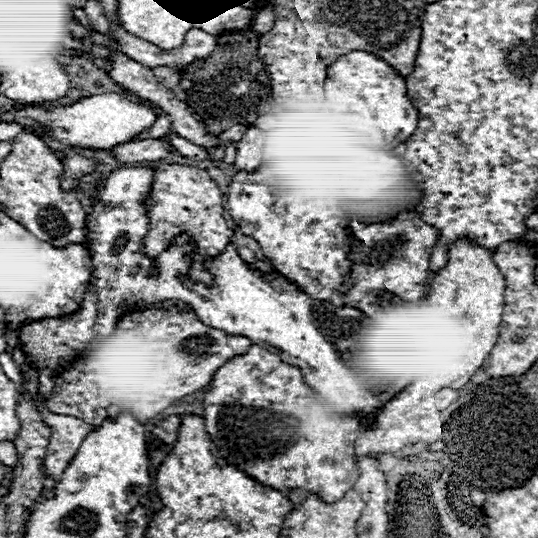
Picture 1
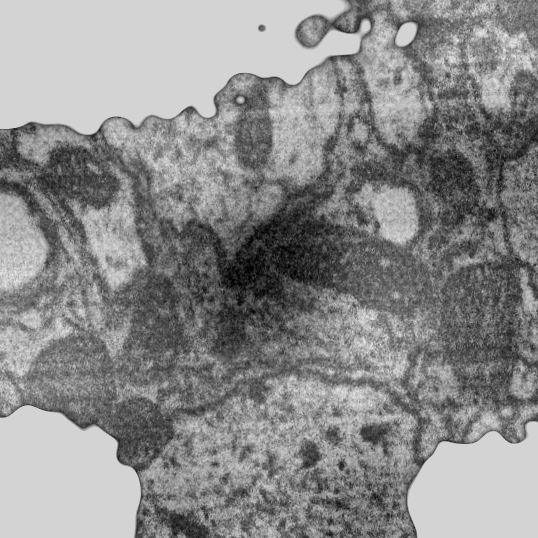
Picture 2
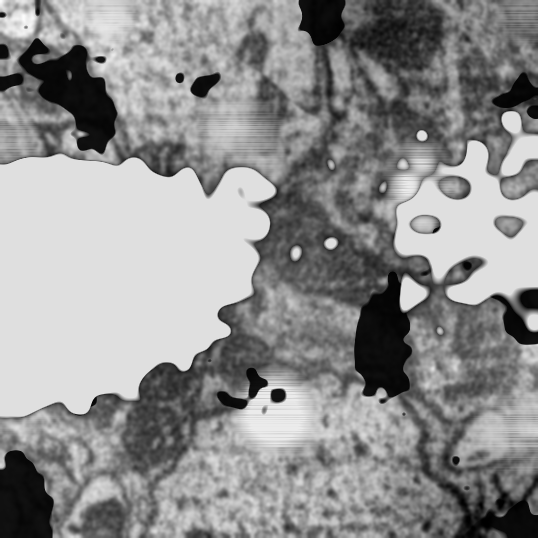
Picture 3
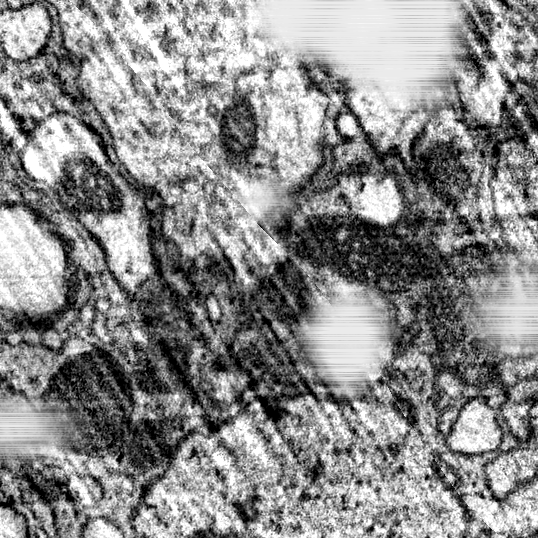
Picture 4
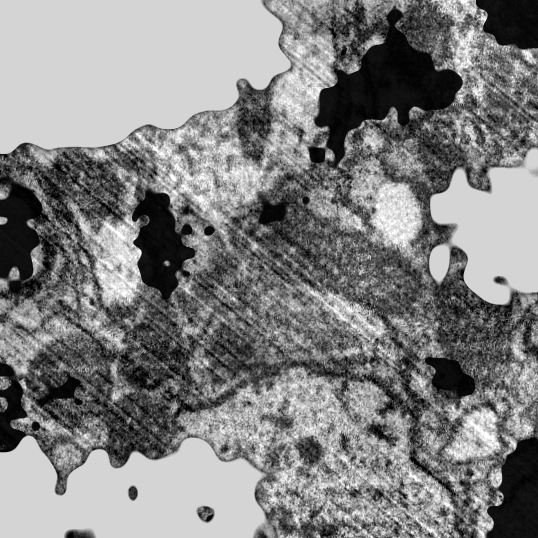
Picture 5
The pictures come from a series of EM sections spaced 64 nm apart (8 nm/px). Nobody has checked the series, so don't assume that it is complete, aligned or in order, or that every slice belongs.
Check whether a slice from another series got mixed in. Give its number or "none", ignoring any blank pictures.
1

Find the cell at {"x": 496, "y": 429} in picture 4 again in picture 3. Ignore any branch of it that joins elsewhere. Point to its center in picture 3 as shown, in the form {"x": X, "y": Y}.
{"x": 487, "y": 439}

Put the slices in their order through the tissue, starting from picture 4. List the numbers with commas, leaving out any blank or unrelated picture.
4, 2, 5, 3

